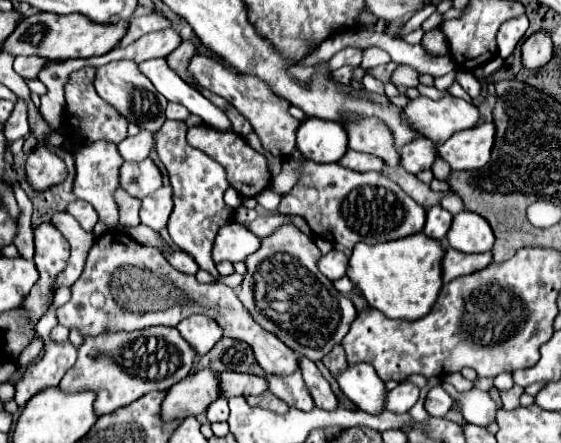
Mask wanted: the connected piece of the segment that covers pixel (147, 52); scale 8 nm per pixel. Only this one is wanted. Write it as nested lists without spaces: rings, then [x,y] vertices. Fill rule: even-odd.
[[[165,29],[165,31],[155,31],[139,37],[135,43],[131,43],[129,47],[123,49],[113,49],[107,55],[101,57],[91,57],[87,59],[87,65],[93,67],[101,67],[109,61],[119,61],[119,59],[131,59],[135,63],[141,63],[145,59],[155,59],[155,57],[167,57],[171,51],[175,51],[181,45],[181,37],[179,33],[175,33],[173,29]]]

